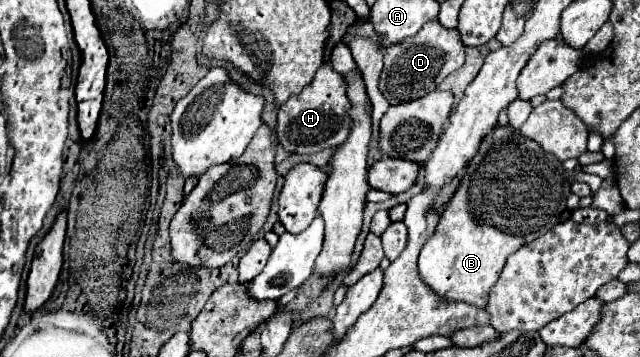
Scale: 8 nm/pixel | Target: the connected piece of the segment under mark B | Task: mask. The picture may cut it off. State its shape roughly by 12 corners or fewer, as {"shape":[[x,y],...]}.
{"shape":[[482,140],[420,252],[424,284],[486,308],[506,258],[560,222],[562,162]]}

